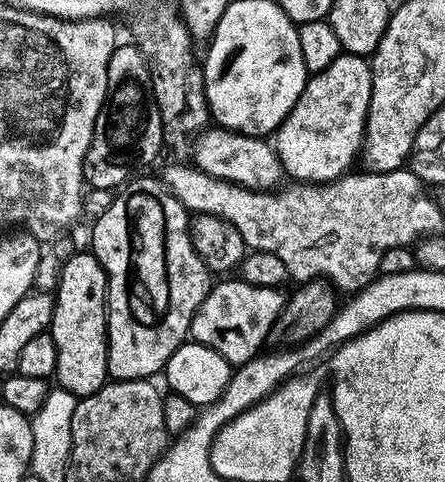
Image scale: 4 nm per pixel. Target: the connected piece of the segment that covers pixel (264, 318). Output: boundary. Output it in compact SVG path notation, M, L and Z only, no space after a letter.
M218 280L211 285L205 300L194 313L189 337L220 352L231 367L237 368L251 362L263 349L262 341L270 338L270 329L276 324L284 305L284 294L281 294L281 289L256 287L243 280L222 281L226 280Z

